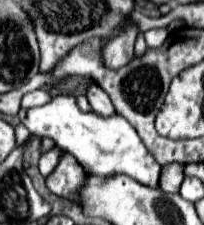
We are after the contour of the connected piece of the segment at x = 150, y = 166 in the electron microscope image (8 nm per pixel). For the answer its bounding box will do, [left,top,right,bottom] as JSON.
[18,95,160,187]

